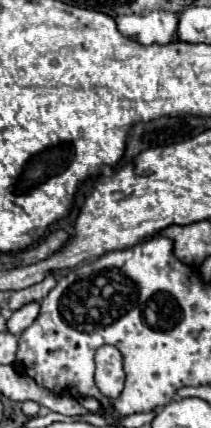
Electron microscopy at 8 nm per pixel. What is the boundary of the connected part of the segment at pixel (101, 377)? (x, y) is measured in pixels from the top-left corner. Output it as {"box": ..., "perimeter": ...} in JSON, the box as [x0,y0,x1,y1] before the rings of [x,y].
{"box":[96,345,124,399],"perimeter":[[[104,345],[96,351],[96,387],[106,395],[108,399],[120,397],[124,389],[124,359],[122,353],[112,347]]]}

